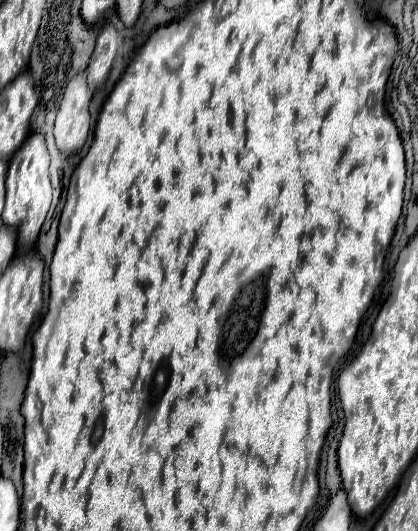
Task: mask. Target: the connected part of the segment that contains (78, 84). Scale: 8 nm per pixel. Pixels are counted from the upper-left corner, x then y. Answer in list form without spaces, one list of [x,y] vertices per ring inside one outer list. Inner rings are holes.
[[[81,71],[77,77],[73,77],[67,83],[67,89],[63,93],[57,119],[55,119],[55,141],[61,153],[73,155],[77,153],[89,135],[89,101],[91,91],[85,81],[85,73]]]

